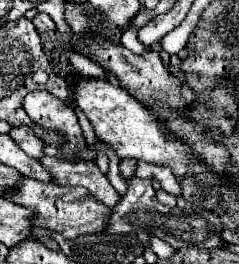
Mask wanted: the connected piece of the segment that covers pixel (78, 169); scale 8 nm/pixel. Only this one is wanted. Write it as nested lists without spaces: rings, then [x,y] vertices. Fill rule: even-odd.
[[[40,157],[38,161],[44,165],[44,169],[50,173],[56,185],[80,185],[88,189],[92,199],[108,207],[114,207],[120,201],[120,195],[110,185],[110,181],[100,173],[94,161],[70,163],[70,161],[60,161],[56,157]]]

